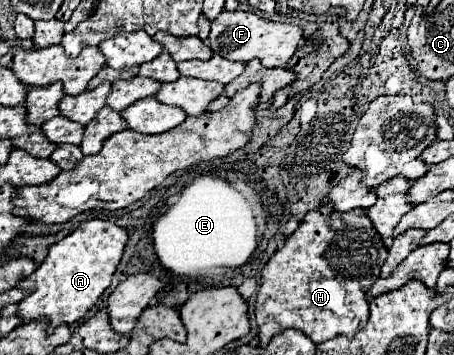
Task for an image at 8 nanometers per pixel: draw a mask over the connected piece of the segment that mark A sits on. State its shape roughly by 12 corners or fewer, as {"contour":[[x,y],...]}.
{"contour":[[99,218],[17,284],[23,322],[77,322],[109,288],[127,232]]}

